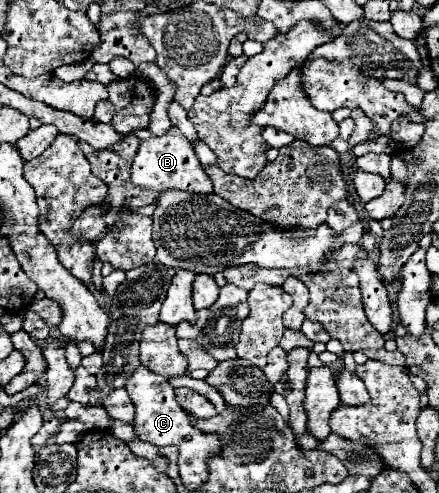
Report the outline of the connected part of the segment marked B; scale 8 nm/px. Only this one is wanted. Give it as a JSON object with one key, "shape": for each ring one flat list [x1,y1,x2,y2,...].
{"shape":[[170,128,160,138,150,138,140,142,140,150,132,164,132,182,140,188,152,188,152,190,184,190,184,192,196,192,196,194,210,194,212,192,212,180,202,170,202,164,196,158,196,152,192,144,188,144,186,136,178,128]]}

